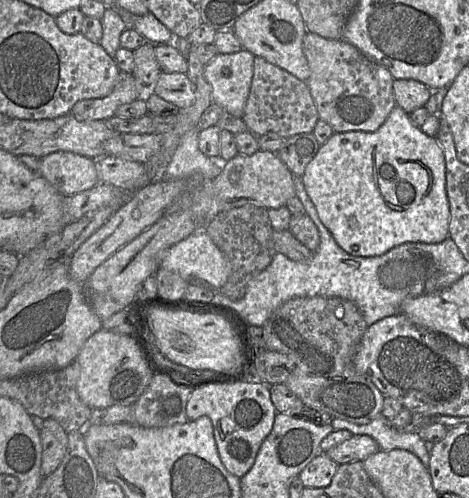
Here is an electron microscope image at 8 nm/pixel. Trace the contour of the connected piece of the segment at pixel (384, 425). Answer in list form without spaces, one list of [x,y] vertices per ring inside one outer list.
[[[379,415],[366,425],[358,425],[338,418],[332,418],[330,424],[334,431],[348,430],[353,435],[370,436],[382,451],[394,449],[409,451],[429,470],[430,454],[435,443],[425,442],[417,432],[397,430],[383,415]]]

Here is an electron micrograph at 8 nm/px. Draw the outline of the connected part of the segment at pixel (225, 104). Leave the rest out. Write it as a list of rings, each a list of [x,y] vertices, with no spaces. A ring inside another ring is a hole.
[[[247,50],[217,54],[204,66],[212,102],[224,112],[242,118],[252,76],[254,55]]]

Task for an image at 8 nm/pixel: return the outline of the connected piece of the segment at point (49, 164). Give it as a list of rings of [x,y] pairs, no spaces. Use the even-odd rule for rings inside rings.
[[[54,152],[41,158],[37,172],[64,197],[90,190],[99,183],[96,161],[72,152]]]

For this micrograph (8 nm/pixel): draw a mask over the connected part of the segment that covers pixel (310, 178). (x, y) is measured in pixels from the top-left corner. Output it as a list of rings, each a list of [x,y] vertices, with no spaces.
[[[397,105],[380,128],[374,132],[359,130],[334,132],[324,144],[320,145],[317,154],[307,164],[301,181],[321,222],[329,230],[336,243],[351,255],[378,256],[403,243],[440,243],[449,237],[450,208],[446,193],[446,167],[443,150],[436,137],[426,135],[421,128],[415,126],[410,120],[409,114]]]

